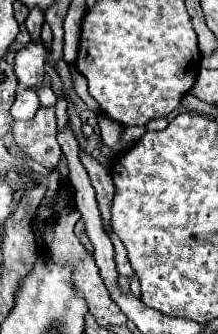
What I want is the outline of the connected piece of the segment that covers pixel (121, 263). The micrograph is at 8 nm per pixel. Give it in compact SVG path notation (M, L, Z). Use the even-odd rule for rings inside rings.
M112 234L112 236L110 236L110 240L112 240L114 250L116 250L116 270L118 270L118 276L132 278L132 276L134 276L134 272L132 272L132 268L130 268L128 258L126 258L126 248L124 248L124 244L118 240L118 236L116 236L116 234Z

